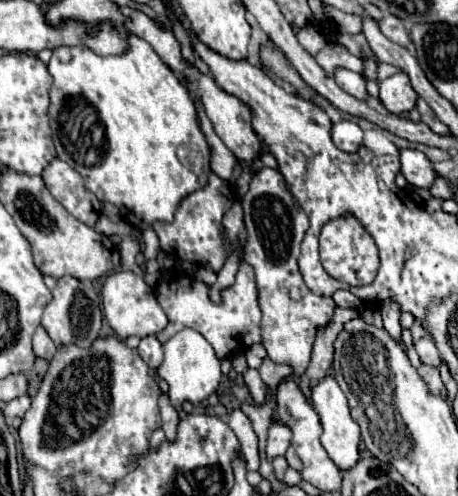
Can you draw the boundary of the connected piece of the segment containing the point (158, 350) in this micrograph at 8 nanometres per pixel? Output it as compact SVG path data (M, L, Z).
M146 336L140 340L138 352L142 356L142 360L150 366L150 368L158 368L162 364L164 354L162 354L162 344L158 342L156 336Z

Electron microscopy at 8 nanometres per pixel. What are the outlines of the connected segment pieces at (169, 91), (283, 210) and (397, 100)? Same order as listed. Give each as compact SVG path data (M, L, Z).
M130 36L128 44L130 44L128 52L122 54L122 56L98 56L86 46L60 46L60 48L56 48L50 62L48 62L48 72L54 78L52 90L50 90L48 116L50 116L50 128L52 128L52 138L54 138L58 158L68 162L76 172L80 172L80 176L84 178L86 188L90 192L94 192L100 202L112 202L120 210L124 222L128 222L132 228L142 232L142 230L150 228L154 222L158 222L158 220L164 220L164 222L174 220L174 212L178 210L178 204L182 202L182 198L186 198L188 194L204 188L208 184L212 168L210 168L210 146L206 142L204 132L200 130L198 112L196 112L196 106L194 106L186 86L174 76L174 72L170 72L164 66L164 62L158 58L158 54L154 52L154 48L148 42L144 42L138 36Z
M262 168L252 176L250 188L242 198L244 224L248 242L242 258L254 268L258 284L258 304L262 310L262 344L276 364L288 364L292 368L290 378L300 378L310 362L314 336L322 324L330 322L334 314L334 300L316 296L306 288L298 270L298 256L304 232L308 230L308 218L298 200L290 194L282 174L272 168Z
M398 72L386 80L380 80L378 84L380 84L380 100L388 112L402 114L416 106L418 94L414 92L406 72Z

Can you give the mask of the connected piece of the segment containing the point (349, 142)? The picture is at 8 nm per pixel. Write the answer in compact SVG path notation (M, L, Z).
M340 120L332 124L332 140L344 152L356 152L362 146L362 128L350 120Z

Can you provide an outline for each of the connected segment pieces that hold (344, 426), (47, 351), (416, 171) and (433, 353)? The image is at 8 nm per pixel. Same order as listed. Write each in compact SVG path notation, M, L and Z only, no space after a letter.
M326 376L318 386L314 386L312 390L312 402L314 402L314 410L320 416L322 422L322 446L328 452L330 460L342 470L346 472L346 468L354 468L354 464L358 464L360 454L358 454L358 444L360 444L360 428L358 424L352 420L350 416L350 408L346 402L344 392L340 390L340 386L336 384L336 380L332 376Z
M38 326L38 328L36 328L32 344L34 344L34 354L36 354L36 356L40 356L40 358L50 360L50 358L54 356L54 352L56 352L54 342L50 340L50 336L46 334L46 330L44 330L42 326Z
M400 150L400 164L408 184L416 188L430 188L434 184L436 172L432 168L432 162L420 150Z
M424 336L424 338L420 338L418 342L416 342L416 352L420 354L420 358L422 358L422 362L424 364L434 364L434 368L440 368L440 364L442 364L442 360L440 360L440 354L438 354L438 350L436 350L436 346L434 346L434 342L430 340L430 336Z

